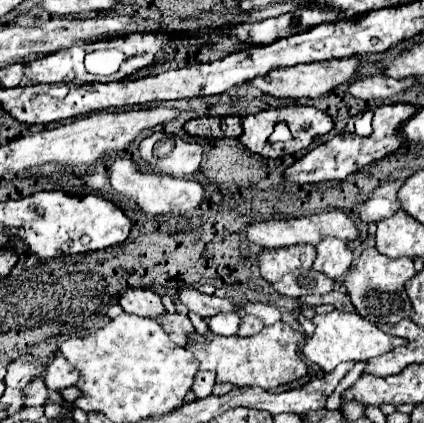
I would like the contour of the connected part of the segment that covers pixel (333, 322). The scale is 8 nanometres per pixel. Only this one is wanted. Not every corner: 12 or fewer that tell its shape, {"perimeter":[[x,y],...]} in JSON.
{"perimeter":[[354,312],[316,314],[302,354],[332,372],[406,344]]}

